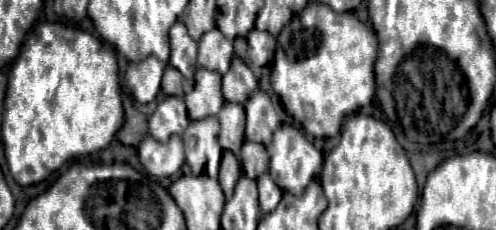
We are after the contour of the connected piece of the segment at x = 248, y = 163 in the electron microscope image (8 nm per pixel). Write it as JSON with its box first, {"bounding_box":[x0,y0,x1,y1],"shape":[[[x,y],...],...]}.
{"bounding_box":[240,141,268,179],"shape":[[[246,141],[240,151],[240,163],[242,163],[246,177],[258,179],[262,173],[268,171],[268,153],[266,153],[264,145]]]}

